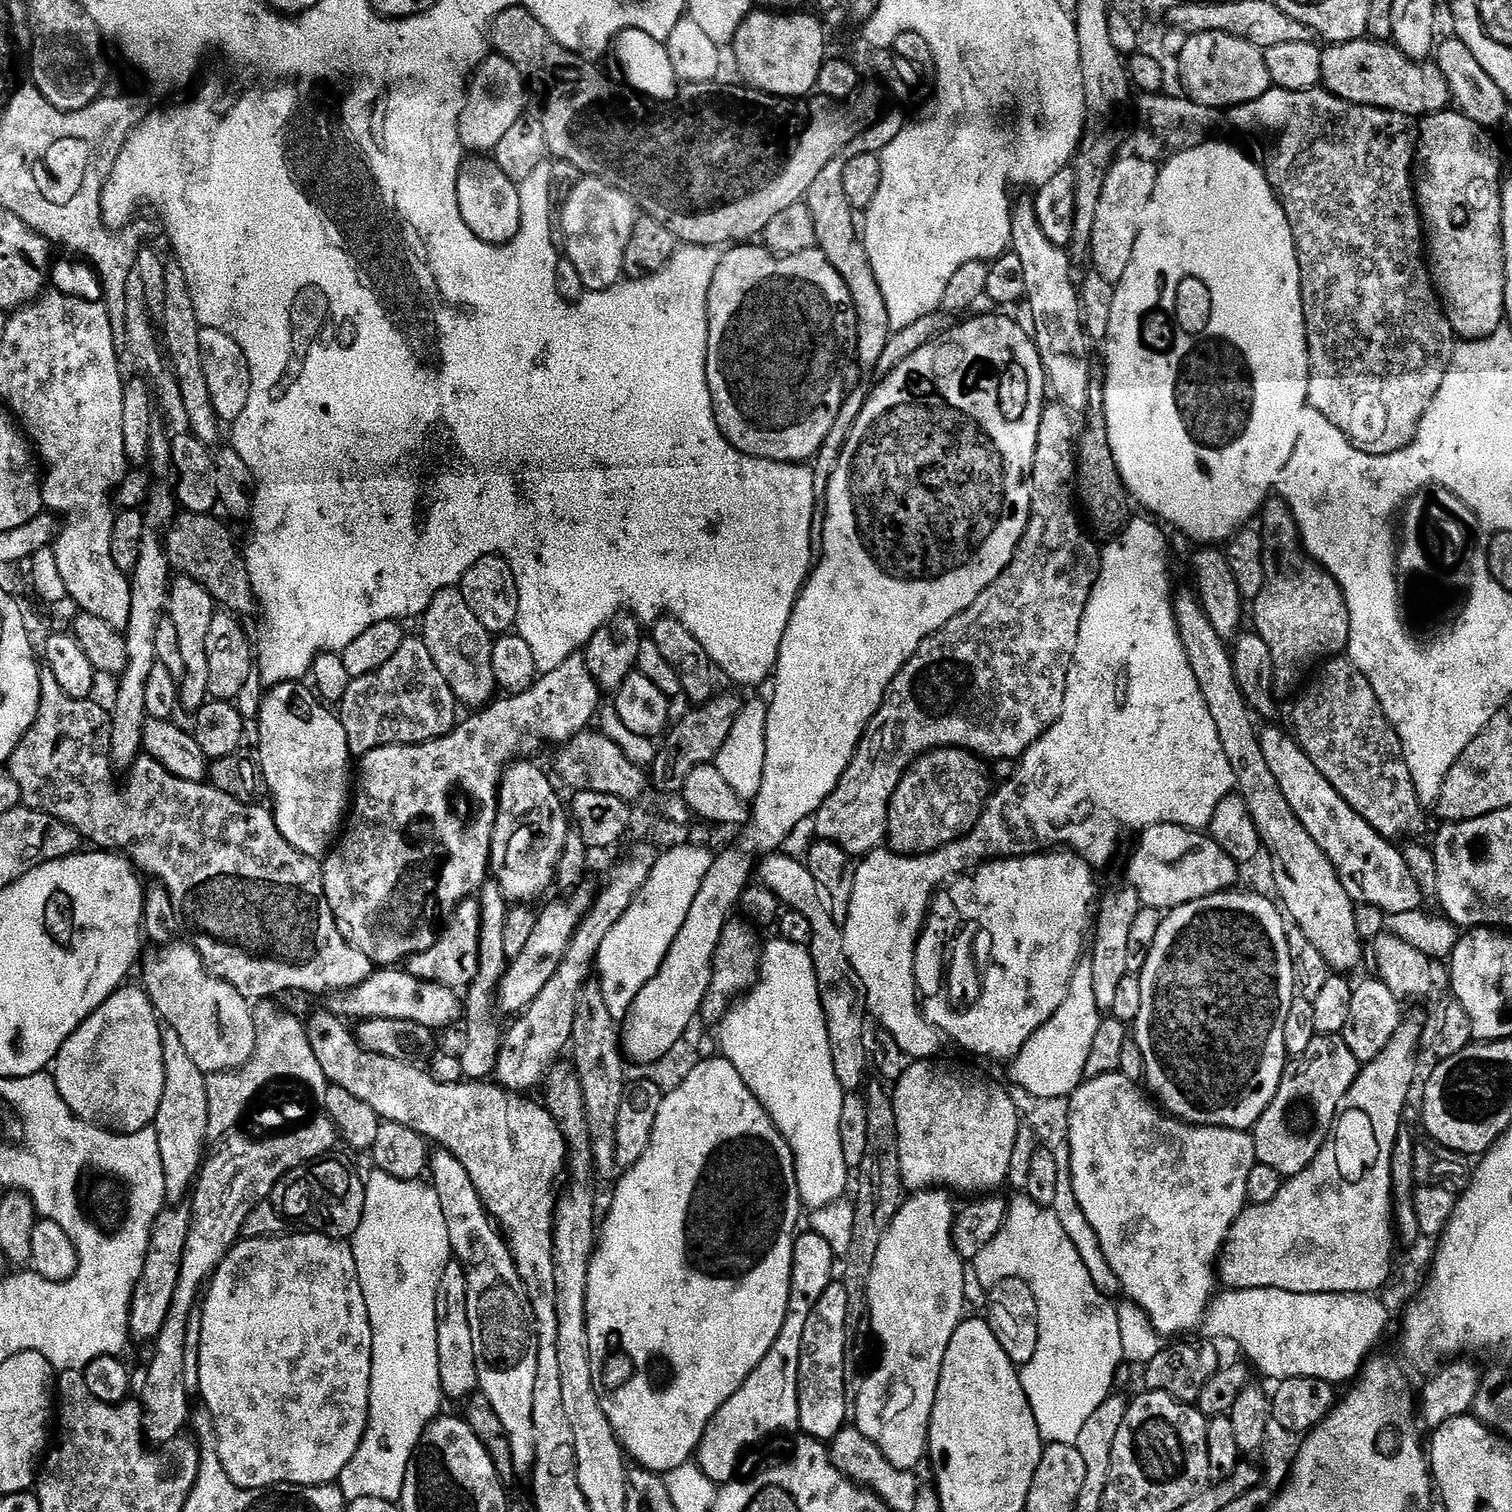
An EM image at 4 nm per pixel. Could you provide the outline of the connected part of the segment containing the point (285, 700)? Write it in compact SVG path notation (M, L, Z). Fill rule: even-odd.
M289 682L267 689L268 697L260 704L258 767L263 783L272 791L272 800L276 803L276 825L282 838L286 838L286 842L290 842L290 846L294 846L302 854L320 858L333 847L334 837L341 827L340 815L343 812L345 815L350 808L350 776L348 780L347 772L350 753L346 730L339 715L325 707L311 687L303 688L304 686L300 682Z

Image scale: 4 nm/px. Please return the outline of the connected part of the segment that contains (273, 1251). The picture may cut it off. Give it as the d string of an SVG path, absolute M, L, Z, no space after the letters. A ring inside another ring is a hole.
M300 1230L293 1236L272 1234L267 1238L244 1238L232 1245L224 1260L216 1267L202 1300L200 1321L201 1386L199 1399L204 1399L212 1424L216 1427L214 1447L228 1477L239 1488L272 1488L275 1484L330 1484L339 1481L342 1470L358 1450L368 1425L370 1402L370 1370L372 1369L372 1327L366 1310L366 1298L362 1298L362 1286L358 1282L360 1265L351 1243L323 1232Z

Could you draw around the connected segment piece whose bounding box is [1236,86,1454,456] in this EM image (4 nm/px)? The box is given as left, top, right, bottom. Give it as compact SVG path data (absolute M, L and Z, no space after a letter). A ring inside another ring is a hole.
M1275 86L1269 88L1266 94L1262 94L1262 98L1254 98L1254 102L1246 102L1239 105L1237 113L1237 121L1239 125L1239 133L1246 134L1249 132L1252 136L1257 136L1264 143L1264 156L1268 159L1266 163L1266 171L1268 179L1275 185L1276 194L1280 198L1281 204L1286 210L1286 218L1292 227L1294 234L1294 242L1296 243L1296 257L1298 258L1298 266L1300 267L1300 289L1302 290L1302 306L1304 307L1304 321L1306 322L1306 334L1308 335L1308 361L1310 362L1310 378L1308 379L1308 403L1311 411L1322 414L1330 422L1334 422L1334 426L1338 426L1338 430L1342 430L1342 434L1346 434L1349 440L1355 444L1358 450L1362 450L1366 454L1374 454L1375 456L1386 456L1394 454L1398 450L1402 450L1416 436L1416 431L1420 425L1420 419L1426 414L1426 410L1430 406L1430 402L1434 398L1434 394L1438 394L1438 390L1442 386L1442 378L1446 374L1449 362L1452 361L1452 353L1454 351L1454 333L1450 322L1444 313L1444 305L1440 303L1440 297L1432 283L1429 265L1426 263L1426 244L1422 239L1422 216L1418 211L1418 205L1414 195L1414 128L1410 125L1409 117L1403 116L1400 112L1388 112L1385 108L1371 108L1370 106L1362 106L1361 104L1351 104L1342 98L1338 98L1333 92L1325 90L1323 87L1307 88L1304 92L1295 92L1294 90L1286 90L1285 88L1277 88Z

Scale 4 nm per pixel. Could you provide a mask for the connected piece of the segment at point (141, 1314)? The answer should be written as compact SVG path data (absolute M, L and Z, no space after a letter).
M180 1206L165 1207L152 1224L146 1262L136 1283L136 1289L132 1295L132 1309L128 1315L128 1330L133 1341L155 1341L170 1314L174 1290L178 1286L178 1278L180 1277L182 1254L186 1250L186 1238L190 1234L190 1226L192 1225L191 1211L187 1207L176 1207Z

